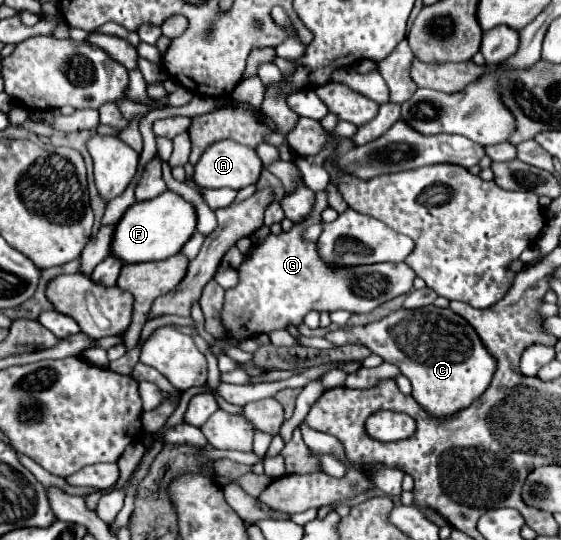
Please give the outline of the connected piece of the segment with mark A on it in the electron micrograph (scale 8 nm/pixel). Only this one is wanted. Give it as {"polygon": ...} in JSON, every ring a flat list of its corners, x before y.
{"polygon":[[218,141,210,145,198,165,192,181,200,187,242,189,256,185,262,173,262,161,254,149,246,149,234,141]]}

